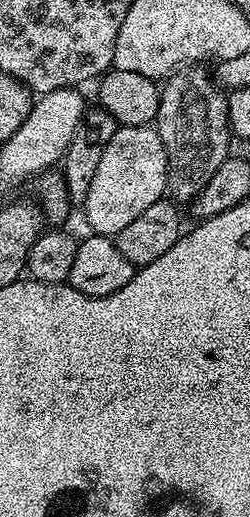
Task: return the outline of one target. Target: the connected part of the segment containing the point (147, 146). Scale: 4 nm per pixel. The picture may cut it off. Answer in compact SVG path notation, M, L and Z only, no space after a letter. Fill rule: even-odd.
M121 125L114 139L106 143L106 151L94 170L94 179L82 203L84 217L93 234L115 238L125 227L134 223L146 207L158 203L168 188L166 147L152 125Z

